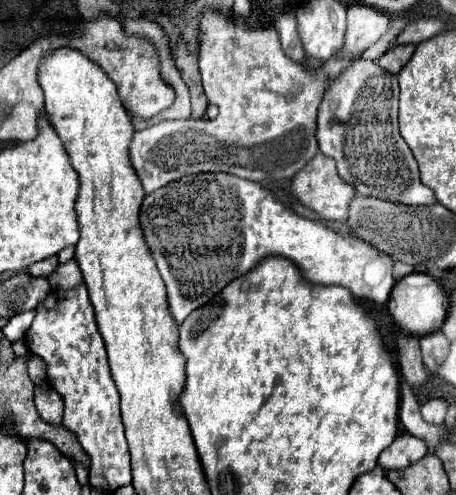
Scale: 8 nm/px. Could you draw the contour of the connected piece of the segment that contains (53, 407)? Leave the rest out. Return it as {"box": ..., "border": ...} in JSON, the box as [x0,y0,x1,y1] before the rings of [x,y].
{"box":[35,383,63,425],"border":[[[45,383],[35,389],[35,407],[43,421],[53,423],[53,425],[61,423],[63,401],[61,401],[61,395],[51,385]]]}

